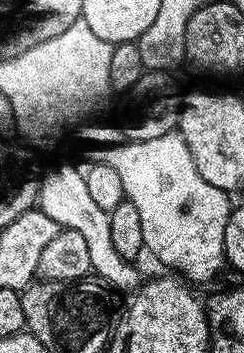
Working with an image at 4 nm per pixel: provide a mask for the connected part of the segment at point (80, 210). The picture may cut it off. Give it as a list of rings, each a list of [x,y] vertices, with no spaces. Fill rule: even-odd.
[[[65,163],[57,165],[53,169],[44,172],[40,178],[38,206],[42,212],[53,219],[60,228],[74,229],[85,237],[89,250],[89,263],[91,273],[98,280],[108,284],[120,294],[134,294],[141,284],[141,276],[129,262],[120,255],[114,246],[113,235],[110,234],[110,212],[97,206],[90,197],[86,174]]]

